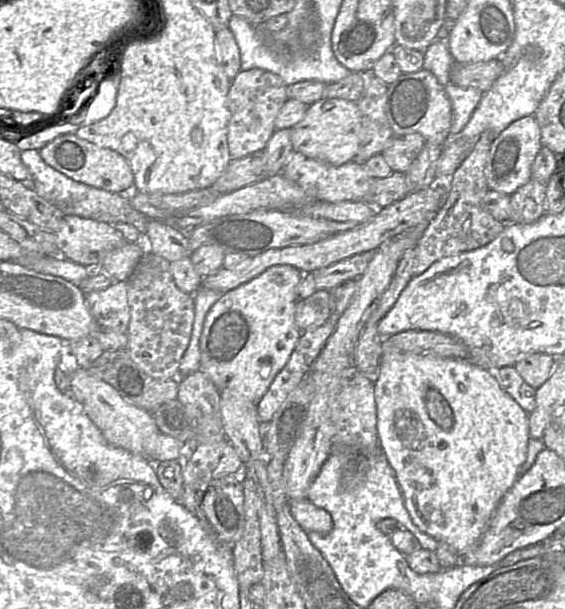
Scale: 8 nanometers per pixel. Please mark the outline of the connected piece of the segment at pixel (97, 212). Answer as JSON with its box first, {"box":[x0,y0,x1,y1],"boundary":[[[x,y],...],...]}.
{"box":[20,150,149,237],"boundary":[[[24,150],[21,151],[20,156],[22,162],[31,174],[32,184],[30,186],[32,189],[38,196],[58,206],[65,215],[95,219],[111,225],[116,223],[128,223],[135,226],[144,237],[149,218],[133,208],[128,199],[128,194],[112,193],[76,182],[49,166],[42,159],[38,150]]]}

